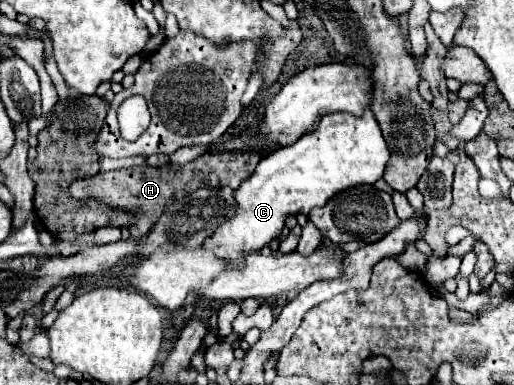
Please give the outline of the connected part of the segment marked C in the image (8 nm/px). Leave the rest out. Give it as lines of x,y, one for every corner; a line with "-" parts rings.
369,108
363,116
353,116
349,112
327,114
313,132
307,132
295,144
277,148
261,158
255,172
235,190
235,216
221,224
211,238
205,238
203,246
211,248
211,252
215,252
219,260
231,264
231,268
243,268
243,256
247,256
247,252
259,252
277,238
287,216
307,216
311,208
321,208
343,188
373,184
383,176
387,160
387,142

